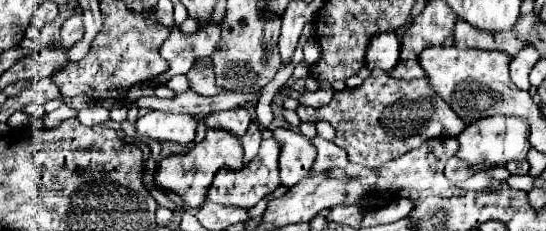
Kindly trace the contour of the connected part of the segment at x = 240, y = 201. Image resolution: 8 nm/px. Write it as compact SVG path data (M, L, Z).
M269 138L269 140L263 140L261 142L261 148L259 148L259 154L249 162L249 166L245 166L243 170L239 172L229 172L229 170L221 170L213 184L211 184L211 190L209 190L209 200L211 202L217 202L217 204L223 204L223 206L237 206L237 208L251 208L255 206L263 196L275 192L275 188L279 186L279 166L277 166L277 160L279 160L279 144Z

